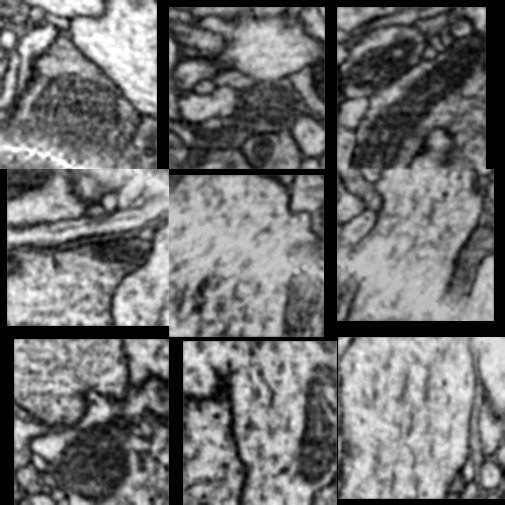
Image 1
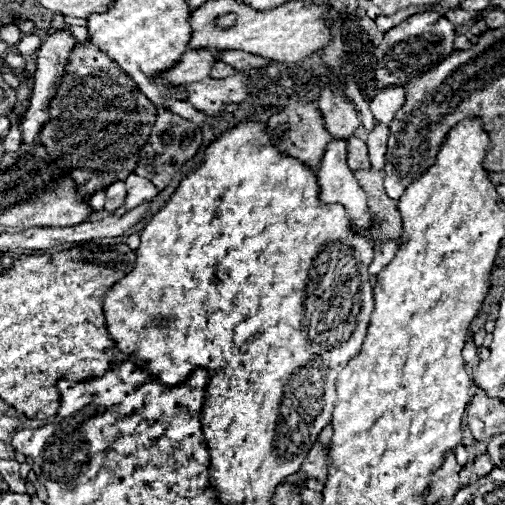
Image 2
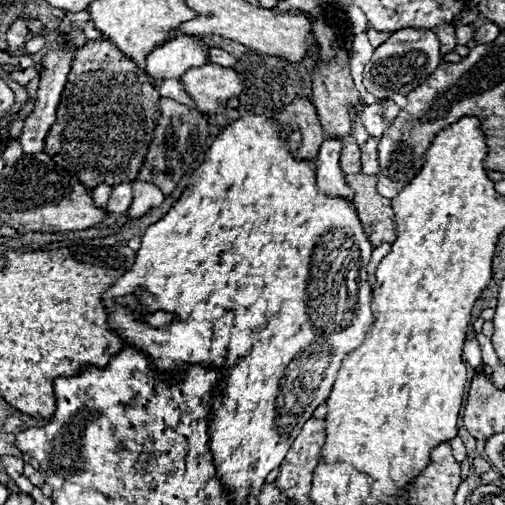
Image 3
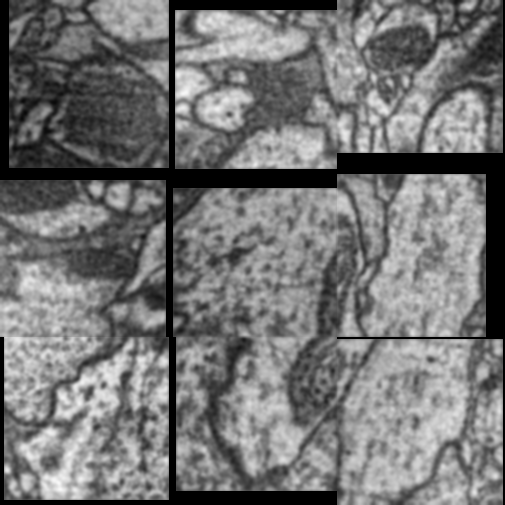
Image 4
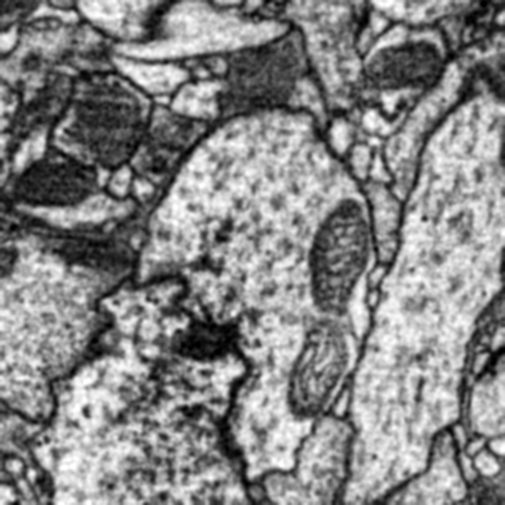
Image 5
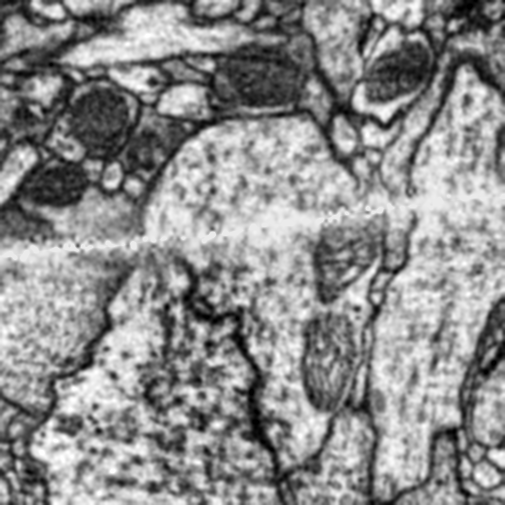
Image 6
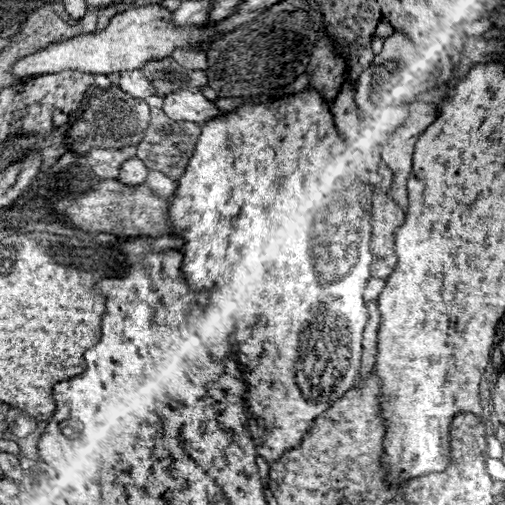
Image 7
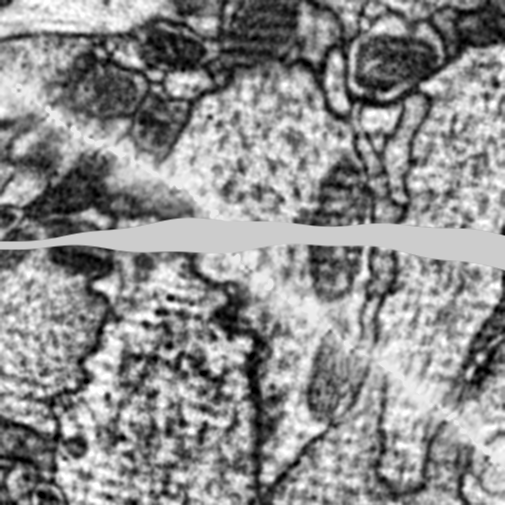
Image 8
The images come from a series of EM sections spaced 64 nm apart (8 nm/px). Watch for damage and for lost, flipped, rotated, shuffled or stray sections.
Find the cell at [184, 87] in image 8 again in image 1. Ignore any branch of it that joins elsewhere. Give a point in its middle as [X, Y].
[194, 108]

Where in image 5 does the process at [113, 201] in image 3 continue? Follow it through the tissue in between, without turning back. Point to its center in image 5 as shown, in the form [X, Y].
[121, 182]

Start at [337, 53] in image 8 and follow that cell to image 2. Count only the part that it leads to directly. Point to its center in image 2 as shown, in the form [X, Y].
[337, 183]

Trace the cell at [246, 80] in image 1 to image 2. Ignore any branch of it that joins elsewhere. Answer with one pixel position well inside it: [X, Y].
[241, 61]

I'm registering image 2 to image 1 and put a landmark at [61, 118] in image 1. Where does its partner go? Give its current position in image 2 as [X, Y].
[87, 120]

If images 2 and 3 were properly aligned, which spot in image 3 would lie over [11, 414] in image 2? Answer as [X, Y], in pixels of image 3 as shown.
[11, 411]

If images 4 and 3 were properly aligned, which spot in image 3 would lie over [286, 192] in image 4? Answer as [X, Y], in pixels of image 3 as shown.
[263, 179]

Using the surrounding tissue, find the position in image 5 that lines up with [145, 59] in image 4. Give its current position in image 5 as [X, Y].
[133, 63]

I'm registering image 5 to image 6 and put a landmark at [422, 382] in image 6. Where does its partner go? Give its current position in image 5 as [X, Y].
[414, 383]

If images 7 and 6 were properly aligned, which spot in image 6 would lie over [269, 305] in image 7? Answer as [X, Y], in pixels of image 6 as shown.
[276, 302]

